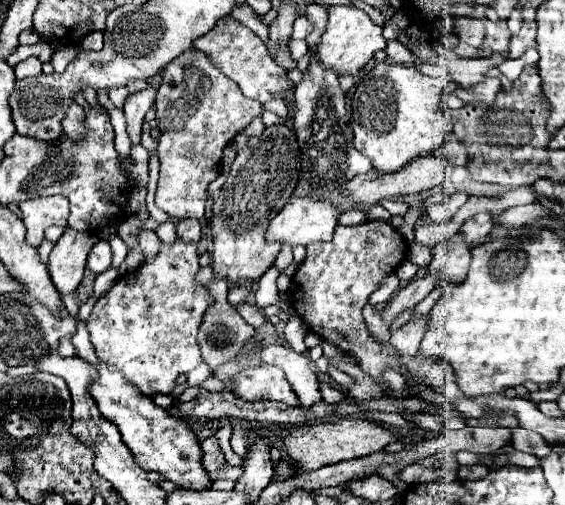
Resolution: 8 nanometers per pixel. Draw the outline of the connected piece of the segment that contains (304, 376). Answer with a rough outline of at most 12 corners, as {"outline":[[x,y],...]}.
{"outline":[[258,344],[264,364],[280,366],[300,406],[322,400],[318,376],[304,354]]}

